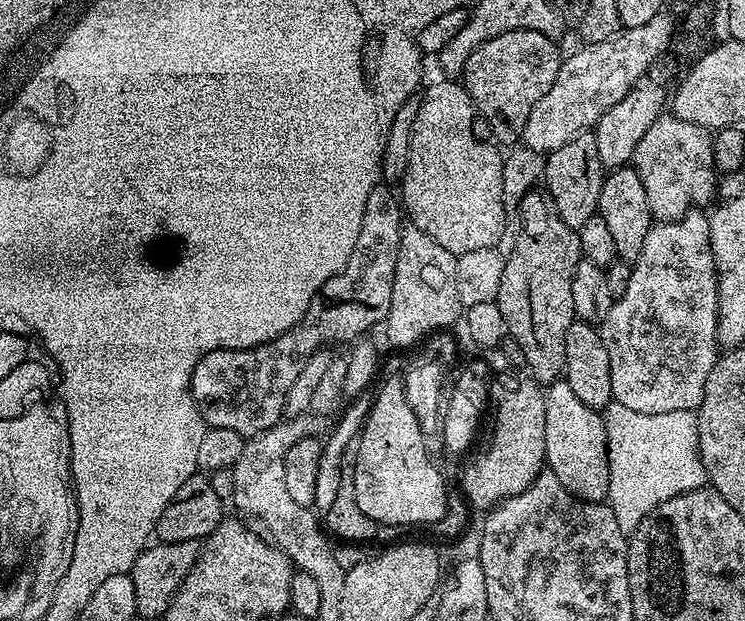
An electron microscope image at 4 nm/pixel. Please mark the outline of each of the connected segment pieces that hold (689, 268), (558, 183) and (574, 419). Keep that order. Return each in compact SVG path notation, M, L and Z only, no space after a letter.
M693 210L677 220L661 220L653 223L646 234L646 246L642 246L642 254L632 264L630 282L626 292L615 297L610 312L598 331L604 340L606 354L610 354L610 386L615 403L626 406L626 410L638 410L638 414L674 414L675 412L695 412L702 402L702 394L706 390L706 378L710 378L710 370L714 370L718 355L718 286L716 285L716 255L712 253L710 238L710 222L703 211Z
M591 131L578 134L578 138L570 138L566 146L558 146L558 150L547 153L542 184L548 187L552 195L551 207L566 226L580 229L588 218L597 215L605 175L606 169L598 158L598 142Z
M561 378L547 385L546 402L546 450L544 458L547 471L562 482L571 496L588 500L592 504L607 501L610 486L608 465L608 439L603 415L597 409L586 406L570 390L568 381Z

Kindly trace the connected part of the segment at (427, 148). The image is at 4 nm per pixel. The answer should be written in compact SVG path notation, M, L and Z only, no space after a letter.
M440 78L437 84L426 88L420 96L418 118L414 118L414 134L410 138L410 162L402 181L403 211L411 224L430 234L438 246L450 250L454 257L470 254L470 250L496 248L504 233L504 156L495 148L495 143L487 144L472 133L472 123L478 120L478 113L472 107L472 99L463 83L452 78Z

